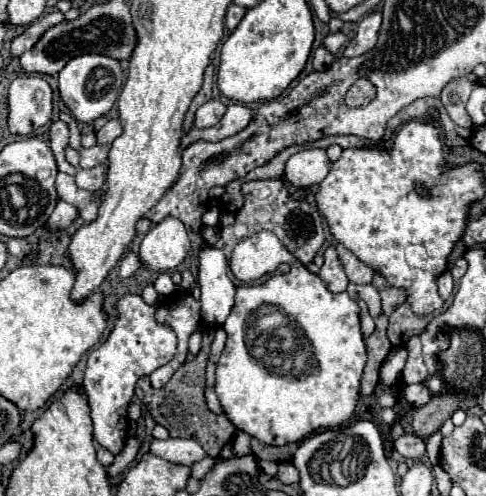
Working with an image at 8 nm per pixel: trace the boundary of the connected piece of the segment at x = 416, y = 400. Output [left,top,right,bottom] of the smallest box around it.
[403,383,431,407]

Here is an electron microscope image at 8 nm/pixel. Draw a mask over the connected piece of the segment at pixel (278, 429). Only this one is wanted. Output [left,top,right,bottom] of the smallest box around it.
[215,231,367,445]

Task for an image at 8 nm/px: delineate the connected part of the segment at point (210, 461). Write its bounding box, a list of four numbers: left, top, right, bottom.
[191,457,219,479]

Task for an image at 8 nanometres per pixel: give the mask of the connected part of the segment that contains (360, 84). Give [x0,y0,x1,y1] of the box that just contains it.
[345,78,375,107]

